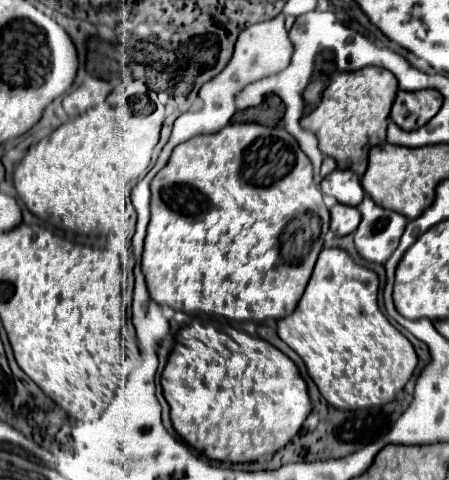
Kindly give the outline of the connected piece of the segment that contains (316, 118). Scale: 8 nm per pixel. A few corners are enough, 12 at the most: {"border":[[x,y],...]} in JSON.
{"border":[[334,72],[300,124],[322,154],[362,176],[386,140],[398,80]]}

